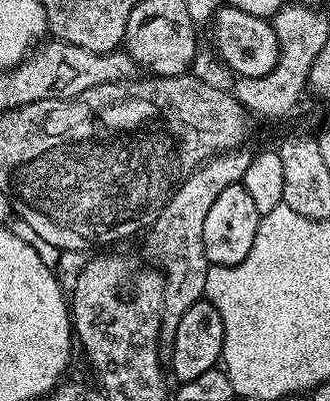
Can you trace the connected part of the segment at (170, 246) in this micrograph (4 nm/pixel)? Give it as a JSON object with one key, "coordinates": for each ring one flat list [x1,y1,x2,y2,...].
{"coordinates":[[247,148,238,150,227,150,224,154,216,154,215,157,203,163,189,175,189,177,176,188,175,194,165,204,165,208,157,216,157,220,146,231,143,246,147,249,146,257,154,260,163,271,163,333,164,339,174,338,177,332,177,324,181,316,200,297,205,295,205,276,209,265,205,256,205,215,209,213,209,208,213,208,213,203,225,188,233,184,242,182,245,176,245,168,249,168,253,154]]}

